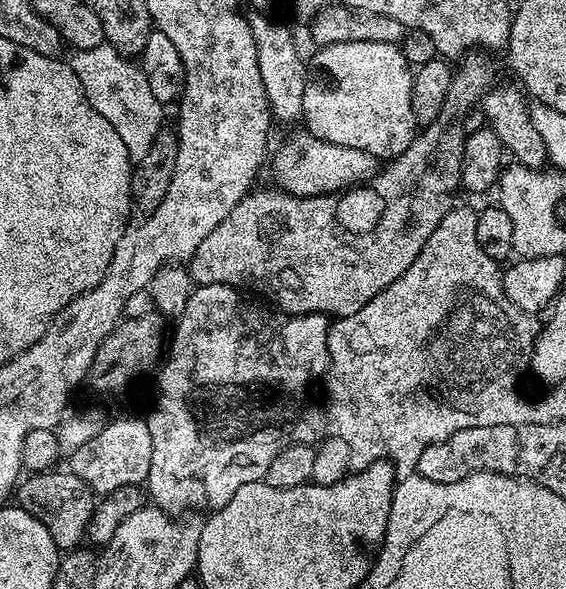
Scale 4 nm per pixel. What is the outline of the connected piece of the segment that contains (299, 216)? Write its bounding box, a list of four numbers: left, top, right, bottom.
[186,51,497,319]

